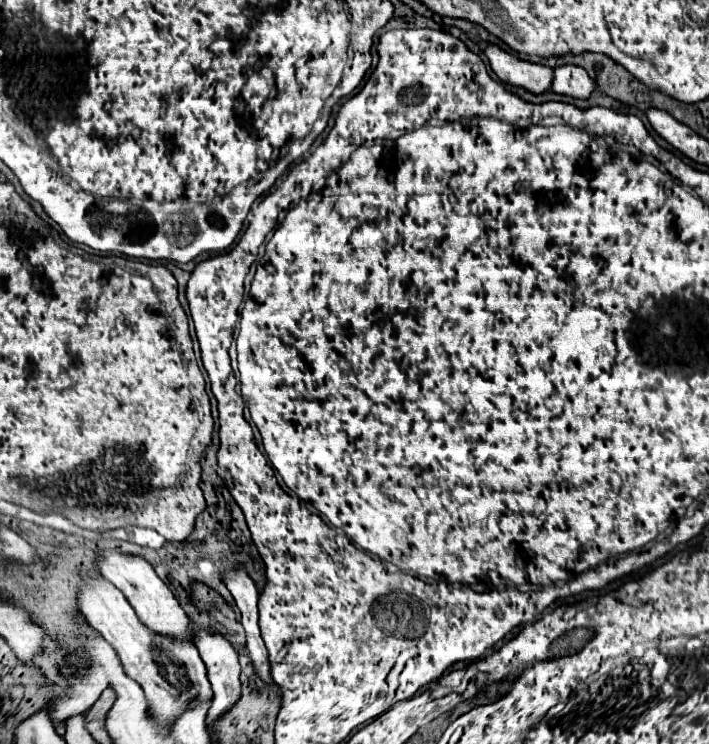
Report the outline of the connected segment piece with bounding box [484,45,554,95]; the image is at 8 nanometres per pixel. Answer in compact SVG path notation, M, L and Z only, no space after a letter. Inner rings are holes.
M496 45L486 47L484 53L490 61L492 71L498 75L500 81L514 85L514 87L524 87L526 91L530 91L534 95L550 91L550 83L554 77L550 67L522 61L514 53L506 53L506 51L498 49Z

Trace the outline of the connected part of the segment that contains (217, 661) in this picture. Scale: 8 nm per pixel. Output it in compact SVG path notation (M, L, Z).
M194 627L194 645L206 663L208 679L214 691L212 707L206 717L206 725L220 719L240 695L240 663L236 649L216 631Z

